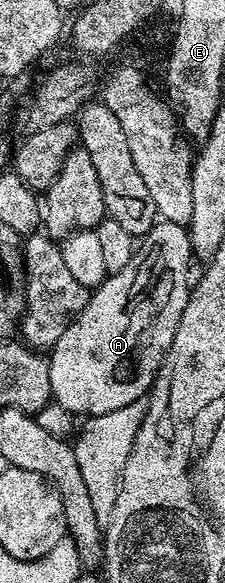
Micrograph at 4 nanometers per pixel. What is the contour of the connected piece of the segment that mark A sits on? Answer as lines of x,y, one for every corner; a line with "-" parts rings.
164,221
144,235
131,262
122,272
108,275
92,291
83,312
50,349
50,388
56,405
75,416
92,417
123,408
152,389
187,306
191,289
190,264
193,264
193,250
185,226

